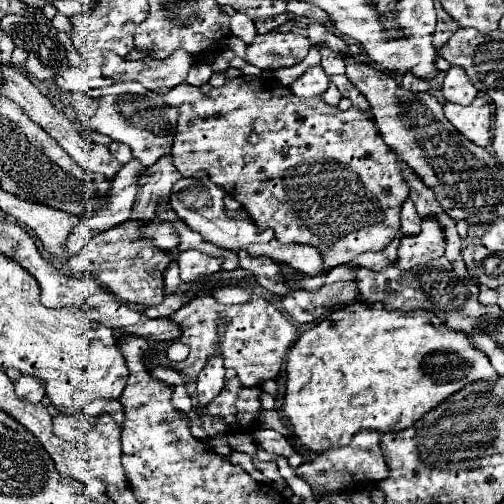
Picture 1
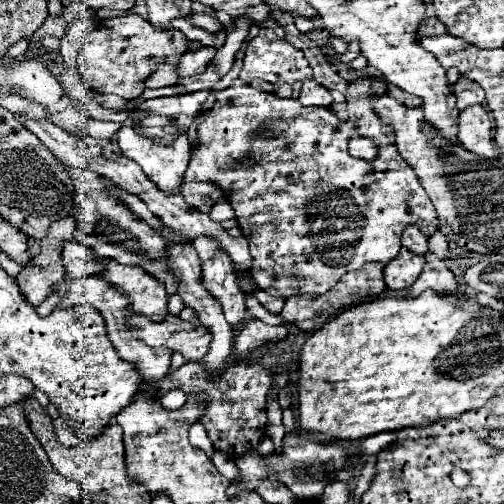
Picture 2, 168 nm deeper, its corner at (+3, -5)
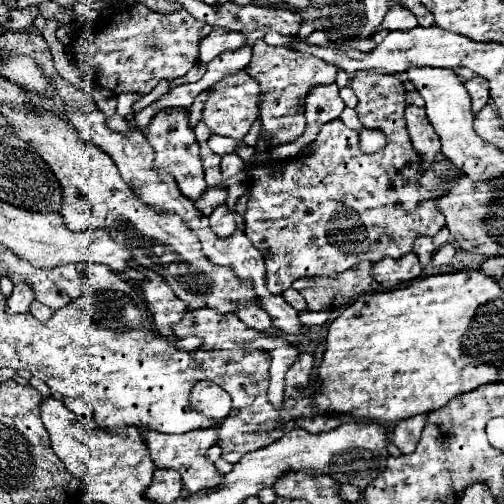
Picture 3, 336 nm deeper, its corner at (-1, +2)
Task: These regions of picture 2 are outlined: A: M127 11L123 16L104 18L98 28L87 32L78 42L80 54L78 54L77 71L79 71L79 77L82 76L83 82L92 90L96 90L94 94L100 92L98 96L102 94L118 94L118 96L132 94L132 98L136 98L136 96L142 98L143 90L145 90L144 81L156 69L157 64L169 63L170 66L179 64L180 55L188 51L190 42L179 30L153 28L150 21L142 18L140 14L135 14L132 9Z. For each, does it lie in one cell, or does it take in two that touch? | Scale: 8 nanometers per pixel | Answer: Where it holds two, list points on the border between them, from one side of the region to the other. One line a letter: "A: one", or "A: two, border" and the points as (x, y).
A: one

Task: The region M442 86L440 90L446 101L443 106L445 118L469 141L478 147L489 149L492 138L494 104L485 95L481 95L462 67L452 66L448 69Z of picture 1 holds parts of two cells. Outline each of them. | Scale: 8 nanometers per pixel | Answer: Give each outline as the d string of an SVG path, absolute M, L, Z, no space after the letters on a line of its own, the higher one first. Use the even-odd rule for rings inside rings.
M452 66L445 73L441 93L445 101L459 105L469 105L478 95L481 95L475 84L469 80L469 76L462 67Z
M478 95L466 106L445 102L443 109L445 118L459 130L461 135L478 147L489 149L494 104L485 95Z

